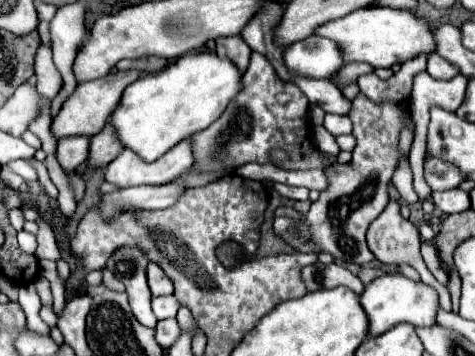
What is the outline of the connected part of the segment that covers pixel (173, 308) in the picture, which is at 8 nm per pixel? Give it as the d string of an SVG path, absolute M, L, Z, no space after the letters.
M173 294L171 296L155 296L151 302L153 302L153 312L159 320L175 318L177 310L181 308L181 304L177 302L177 298Z

